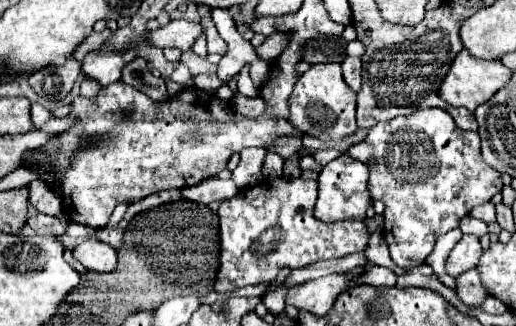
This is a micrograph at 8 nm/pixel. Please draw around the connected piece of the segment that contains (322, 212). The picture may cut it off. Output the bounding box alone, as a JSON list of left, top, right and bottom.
[314,154,372,222]

